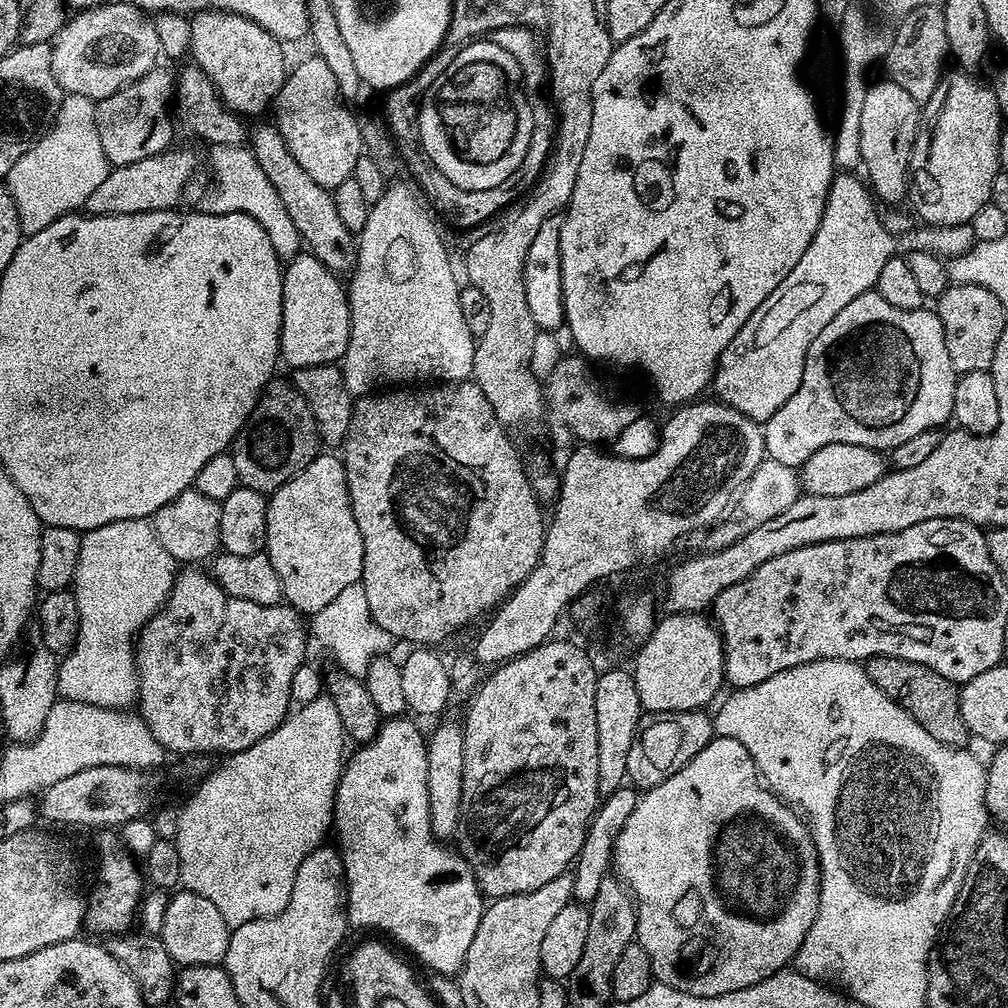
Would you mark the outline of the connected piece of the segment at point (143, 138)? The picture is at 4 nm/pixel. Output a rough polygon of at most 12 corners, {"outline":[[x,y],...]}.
{"outline":[[157,66],[97,103],[109,165],[173,143],[173,73]]}

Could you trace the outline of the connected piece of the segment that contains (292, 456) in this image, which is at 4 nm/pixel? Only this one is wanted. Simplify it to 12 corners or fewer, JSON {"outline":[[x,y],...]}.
{"outline":[[273,379],[230,445],[240,484],[277,492],[318,454],[314,414]]}

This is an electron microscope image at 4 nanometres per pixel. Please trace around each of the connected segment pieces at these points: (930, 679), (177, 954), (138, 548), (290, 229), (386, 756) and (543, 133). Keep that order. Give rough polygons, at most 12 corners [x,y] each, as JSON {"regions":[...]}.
{"regions":[[[874,656],[874,686],[926,734],[969,743],[960,688],[938,670]],[[173,891],[160,941],[173,964],[223,965],[232,937],[202,894]],[[151,519],[81,535],[63,699],[137,703],[134,645],[177,561]],[[213,147],[199,207],[250,214],[281,261],[302,248],[278,190],[247,147]],[[385,719],[332,809],[349,925],[463,966],[486,900]],[[549,97],[532,108],[522,166],[490,190],[462,190],[408,152],[406,172],[427,207],[456,230],[485,224],[539,181],[553,151]]]}

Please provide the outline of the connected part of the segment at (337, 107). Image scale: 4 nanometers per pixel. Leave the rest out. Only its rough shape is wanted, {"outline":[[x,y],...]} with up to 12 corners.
{"outline":[[320,55],[285,75],[274,123],[318,186],[352,179],[362,124]]}

